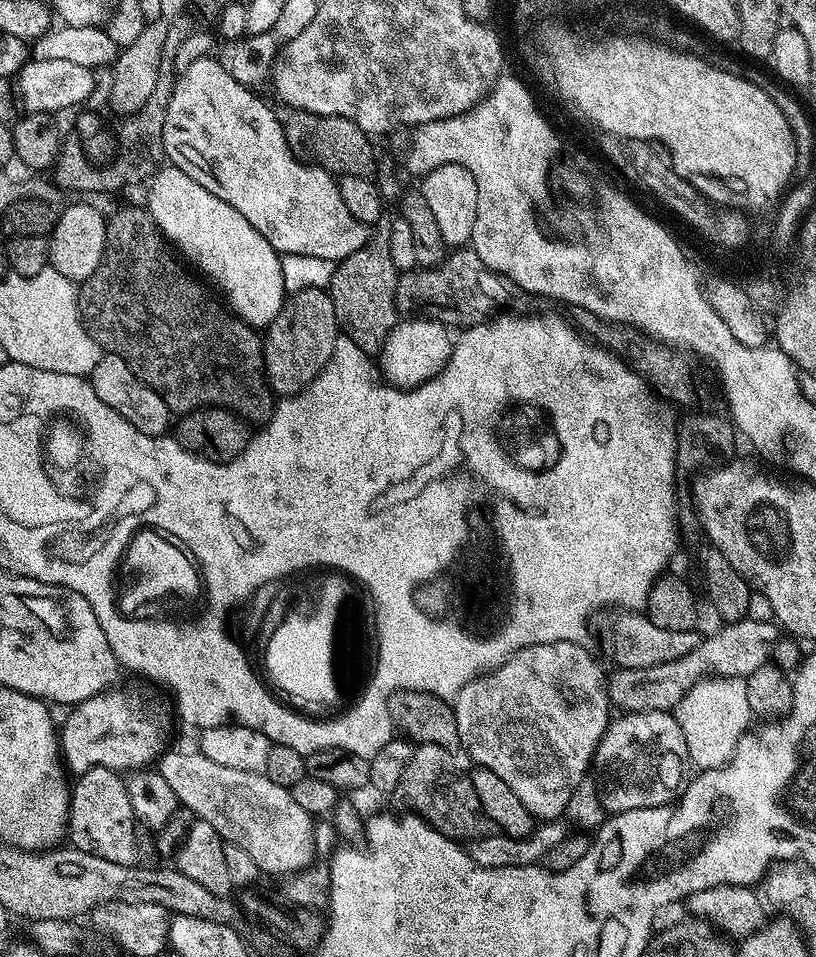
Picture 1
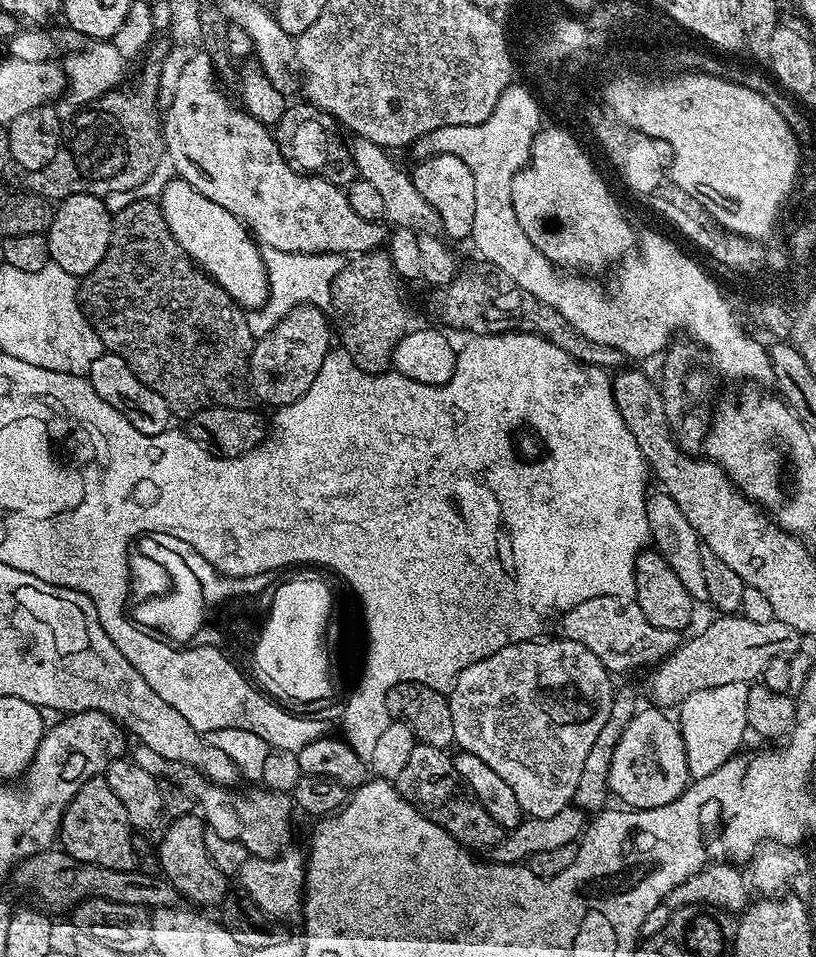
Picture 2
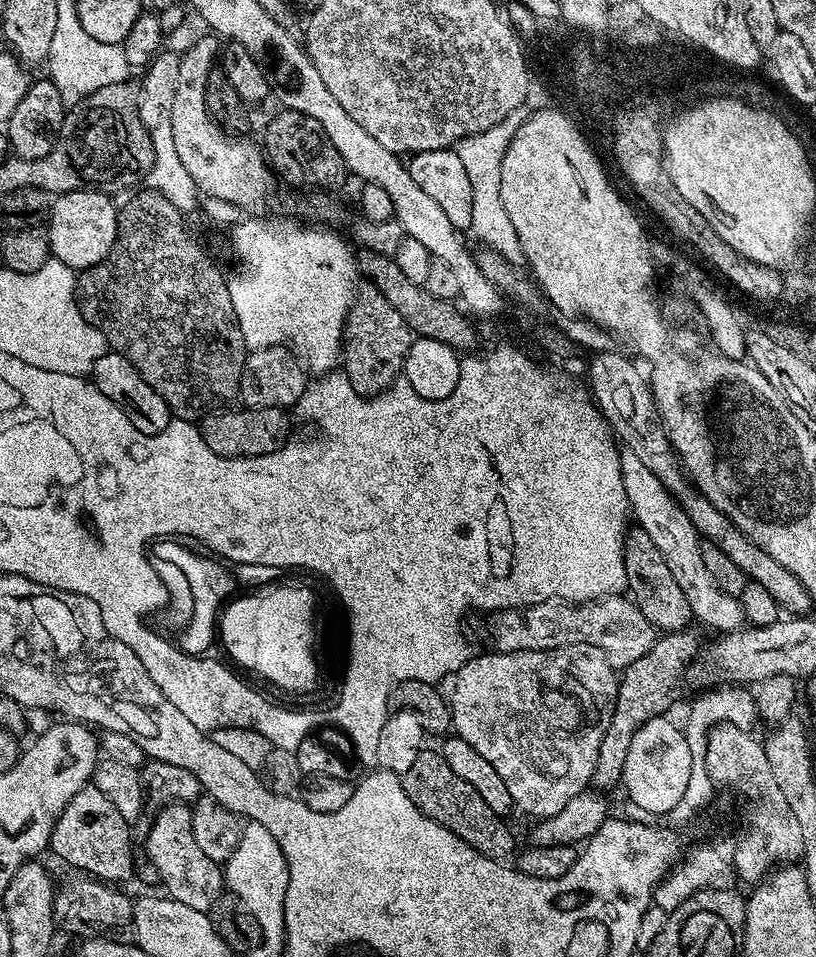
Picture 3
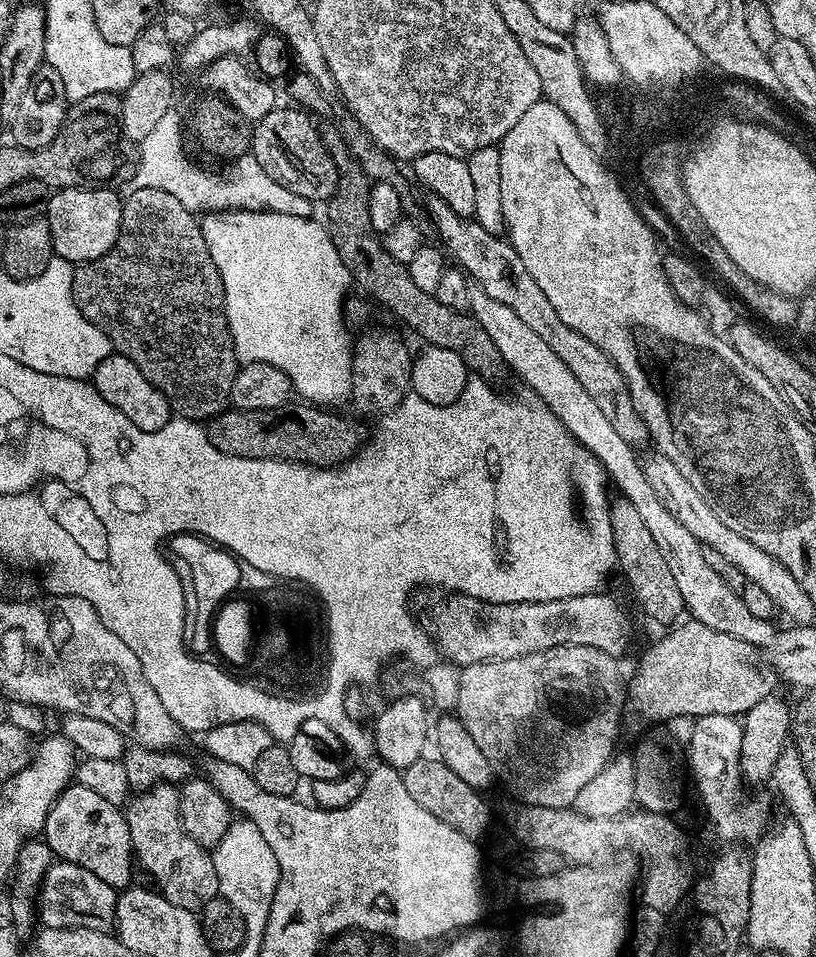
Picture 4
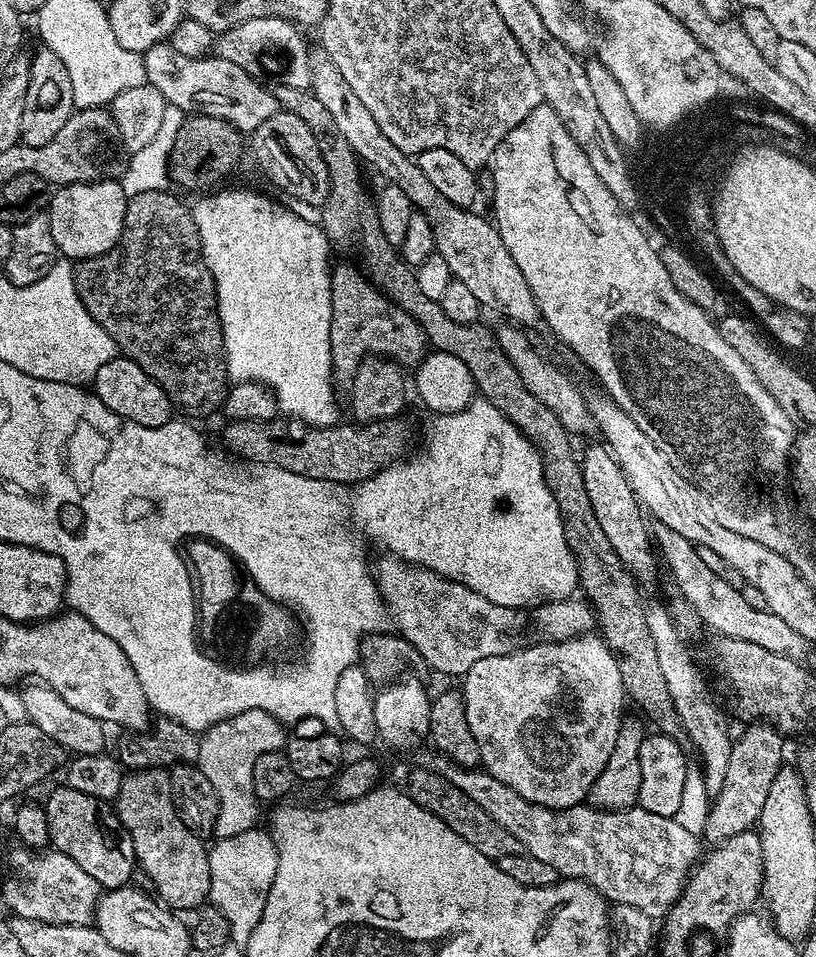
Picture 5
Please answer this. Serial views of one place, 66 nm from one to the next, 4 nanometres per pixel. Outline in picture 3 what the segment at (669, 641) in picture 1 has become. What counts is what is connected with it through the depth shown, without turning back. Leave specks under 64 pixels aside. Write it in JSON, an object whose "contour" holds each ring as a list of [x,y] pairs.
{"contour":[[[624,594],[602,596],[580,603],[554,599],[523,610],[507,608],[505,612],[495,613],[491,620],[491,647],[495,651],[521,652],[585,644],[602,650],[602,654],[606,654],[612,667],[617,670],[630,666],[630,662],[638,662],[638,658],[642,658],[642,654],[646,654],[646,650],[650,650],[658,639],[657,628],[642,616],[636,603]]]}

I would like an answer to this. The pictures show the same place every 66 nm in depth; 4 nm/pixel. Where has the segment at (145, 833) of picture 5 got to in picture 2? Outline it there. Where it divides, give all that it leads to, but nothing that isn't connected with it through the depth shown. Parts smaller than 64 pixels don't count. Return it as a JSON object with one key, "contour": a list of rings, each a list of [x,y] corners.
{"contour":[[[185,814],[175,817],[172,825],[164,832],[160,844],[158,840],[158,868],[164,879],[176,887],[177,893],[189,896],[200,904],[219,905],[230,891],[229,877],[223,876],[214,866],[206,850],[206,825],[199,815]]]}

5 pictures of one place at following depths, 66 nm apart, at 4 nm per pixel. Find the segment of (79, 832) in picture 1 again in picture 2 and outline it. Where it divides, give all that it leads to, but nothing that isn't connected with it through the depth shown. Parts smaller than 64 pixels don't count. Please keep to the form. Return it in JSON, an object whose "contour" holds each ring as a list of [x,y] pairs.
{"contour":[[[98,775],[86,782],[68,804],[64,817],[60,820],[58,844],[67,856],[73,856],[78,862],[114,870],[130,870],[138,864],[132,849],[133,835],[133,825],[128,823],[126,810],[122,802],[118,802],[118,794],[110,790],[103,775]]]}

